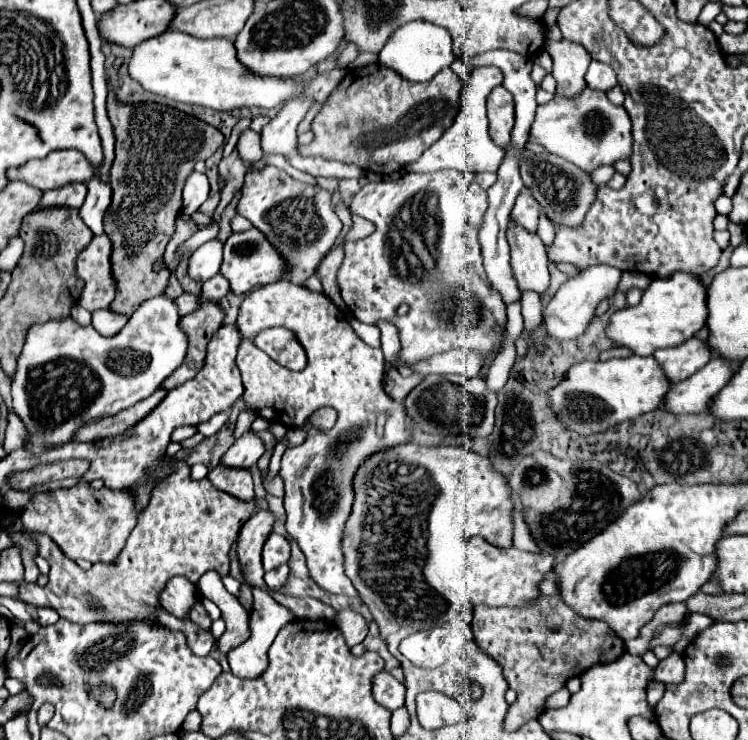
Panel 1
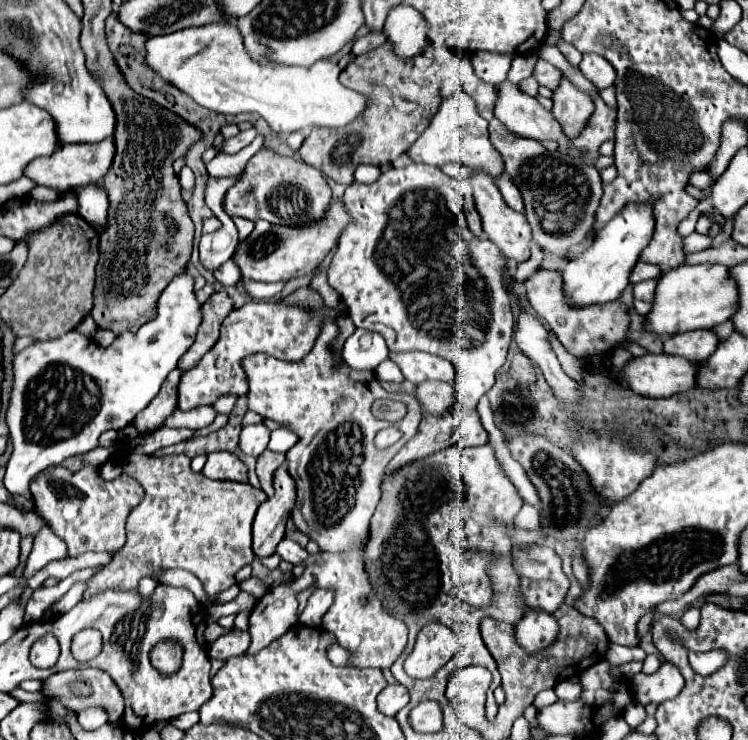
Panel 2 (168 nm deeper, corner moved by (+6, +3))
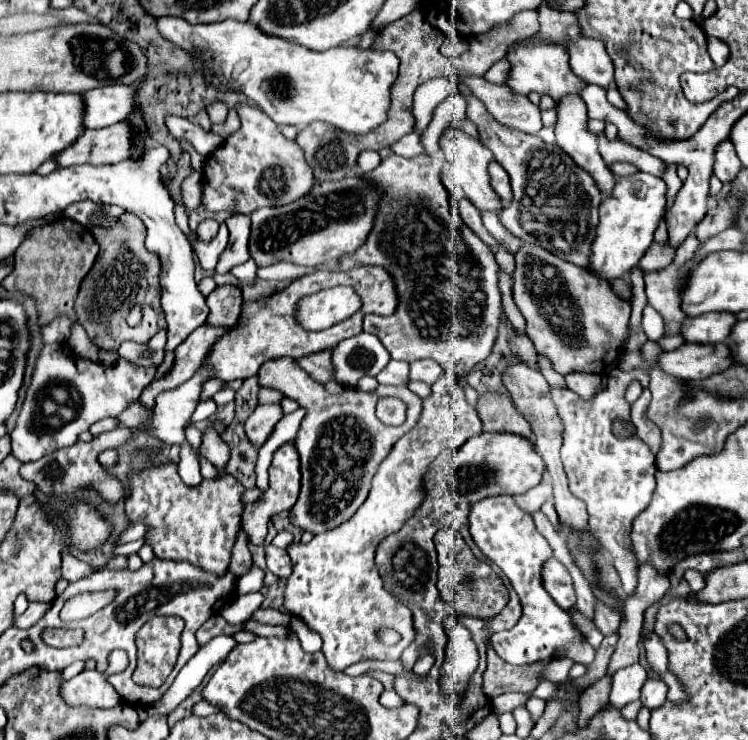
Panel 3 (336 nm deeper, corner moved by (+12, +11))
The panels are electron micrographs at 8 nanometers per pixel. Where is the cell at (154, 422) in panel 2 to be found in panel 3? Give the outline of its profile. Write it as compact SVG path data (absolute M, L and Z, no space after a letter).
M210 324L196 328L176 348L176 364L174 364L172 372L168 376L164 376L162 380L148 384L148 388L140 396L140 402L146 408L150 408L152 400L160 392L164 392L168 388L176 388L176 384L184 384L184 380L188 380L188 376L192 376L192 372L196 372L196 368L200 368L200 364L204 362L204 358L208 356L210 348L212 348L212 344L216 344L216 340L220 340L226 332L228 332L228 328L214 328Z

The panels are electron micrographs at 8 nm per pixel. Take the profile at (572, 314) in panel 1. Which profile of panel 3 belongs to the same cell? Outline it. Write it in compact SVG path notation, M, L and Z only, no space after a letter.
M638 172L634 176L618 176L616 188L610 198L604 198L600 204L600 224L596 230L596 242L592 246L590 270L604 278L612 280L616 276L624 276L632 266L638 264L640 256L652 244L654 232L666 214L666 182L658 176Z

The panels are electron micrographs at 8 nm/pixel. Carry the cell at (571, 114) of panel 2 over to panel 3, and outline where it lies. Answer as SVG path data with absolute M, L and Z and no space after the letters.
M566 96L566 98L562 98L562 100L558 102L556 110L558 110L558 122L556 122L556 128L554 128L554 130L556 130L556 142L558 142L558 146L560 146L582 170L586 170L586 172L594 178L596 186L600 188L600 192L602 192L604 196L610 196L610 194L612 194L612 188L616 186L616 176L612 174L612 170L606 166L606 162L604 162L602 156L598 154L598 140L596 140L596 136L586 130L588 116L586 116L586 104L584 104L584 100L582 100L580 96Z

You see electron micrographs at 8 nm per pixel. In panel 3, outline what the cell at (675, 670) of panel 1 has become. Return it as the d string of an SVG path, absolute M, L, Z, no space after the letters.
M648 678L648 680L644 682L640 702L642 702L642 706L646 706L648 710L660 708L660 706L666 702L666 688L664 688L664 684L660 684L660 680L656 680L656 678Z

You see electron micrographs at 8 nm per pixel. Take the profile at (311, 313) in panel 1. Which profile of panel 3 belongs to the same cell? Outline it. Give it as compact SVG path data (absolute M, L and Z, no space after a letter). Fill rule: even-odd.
M270 360L268 364L262 364L258 378L260 386L280 388L284 396L294 398L306 408L298 438L294 440L302 462L302 490L292 508L292 524L312 534L336 528L362 506L370 492L372 476L396 440L416 426L422 412L422 400L406 386L378 386L374 394L346 388L340 396L334 396L328 394L322 384L312 380L296 360ZM382 396L394 396L406 404L406 422L402 426L386 426L376 418L376 402Z

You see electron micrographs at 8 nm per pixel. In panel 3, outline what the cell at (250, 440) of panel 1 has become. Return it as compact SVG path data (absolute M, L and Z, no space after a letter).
M260 404L254 414L246 420L248 440L252 440L252 444L256 446L262 446L282 416L284 412L280 404Z

